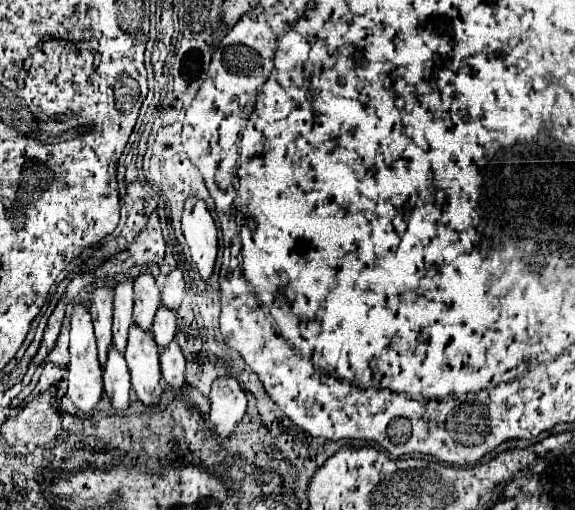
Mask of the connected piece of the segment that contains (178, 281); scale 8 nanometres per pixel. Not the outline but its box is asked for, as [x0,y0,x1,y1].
[162,269,184,309]

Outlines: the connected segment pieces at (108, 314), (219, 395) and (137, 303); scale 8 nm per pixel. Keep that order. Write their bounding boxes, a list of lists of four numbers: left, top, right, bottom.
[[90,287,112,365],[210,377,246,439],[134,273,160,331]]

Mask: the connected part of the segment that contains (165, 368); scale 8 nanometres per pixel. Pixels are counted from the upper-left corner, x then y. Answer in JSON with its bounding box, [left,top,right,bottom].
[160,341,186,391]

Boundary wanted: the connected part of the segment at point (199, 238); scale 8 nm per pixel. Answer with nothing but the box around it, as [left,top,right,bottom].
[182,199,218,279]

